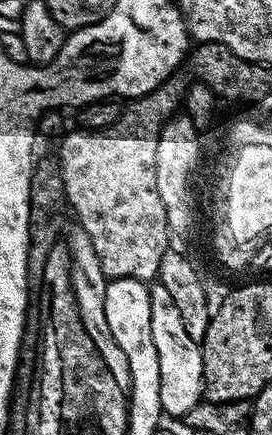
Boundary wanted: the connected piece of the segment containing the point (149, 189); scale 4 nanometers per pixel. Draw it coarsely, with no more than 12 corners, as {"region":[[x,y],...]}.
{"region":[[170,78],[124,122],[64,133],[65,199],[109,280],[170,251],[155,182]]}

